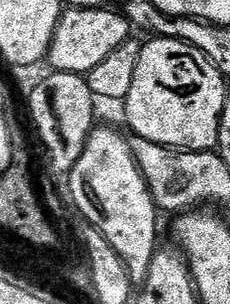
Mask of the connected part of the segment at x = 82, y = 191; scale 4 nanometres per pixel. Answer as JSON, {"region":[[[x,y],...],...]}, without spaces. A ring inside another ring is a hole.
{"region":[[[93,129],[82,156],[78,156],[78,164],[67,174],[66,182],[73,204],[85,218],[83,221],[106,236],[106,244],[118,252],[133,284],[143,284],[150,270],[150,260],[154,260],[158,249],[158,207],[138,168],[129,139],[124,139],[116,130]]]}

